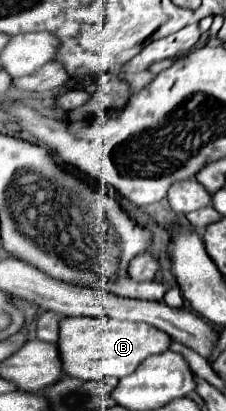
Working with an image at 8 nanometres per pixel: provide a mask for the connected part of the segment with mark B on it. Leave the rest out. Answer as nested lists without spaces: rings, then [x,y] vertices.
[[[64,317],[60,319],[60,357],[66,375],[76,375],[80,379],[103,379],[104,377],[126,377],[136,371],[136,367],[150,355],[164,353],[172,339],[148,325],[118,321],[110,317]]]

